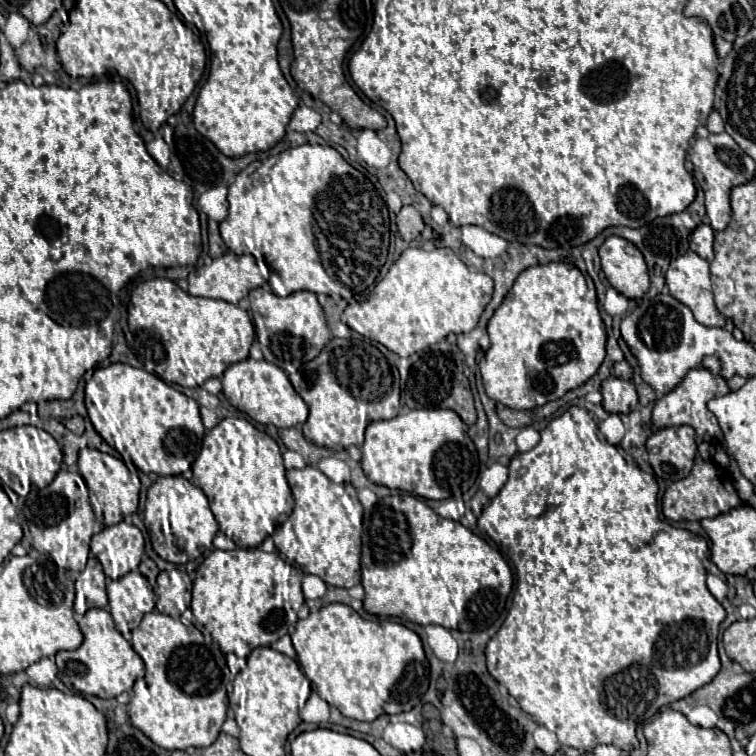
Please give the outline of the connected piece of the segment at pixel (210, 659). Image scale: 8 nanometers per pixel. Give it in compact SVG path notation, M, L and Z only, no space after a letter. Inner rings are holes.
M146 613L138 629L132 631L132 647L146 665L146 681L138 679L134 683L130 691L128 715L132 725L140 729L148 739L152 739L156 745L164 749L208 747L218 739L220 727L228 735L234 735L234 737L240 735L240 727L236 725L234 715L230 713L226 719L226 711L228 711L226 693L230 683L230 669L226 665L224 653L220 651L218 643L214 643L214 655L212 655L212 643L214 641L206 641L206 637L198 629L186 627L180 619L174 619L164 613Z

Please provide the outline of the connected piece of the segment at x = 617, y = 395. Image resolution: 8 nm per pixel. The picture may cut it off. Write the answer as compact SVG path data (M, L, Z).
M608 377L602 381L602 407L608 413L630 413L638 407L638 395L632 381L624 381L618 377Z

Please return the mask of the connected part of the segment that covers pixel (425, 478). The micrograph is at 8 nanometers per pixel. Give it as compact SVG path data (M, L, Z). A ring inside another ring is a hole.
M412 409L394 419L374 421L366 427L362 445L362 469L372 483L416 493L424 499L460 499L478 479L478 453L468 437L468 425L450 409Z

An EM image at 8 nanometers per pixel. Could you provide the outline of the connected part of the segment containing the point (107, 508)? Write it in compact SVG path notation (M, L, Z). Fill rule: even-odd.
M82 449L78 453L78 473L86 481L95 518L105 526L120 523L126 515L132 515L138 509L141 482L136 474L126 469L122 459L116 459L98 449Z

